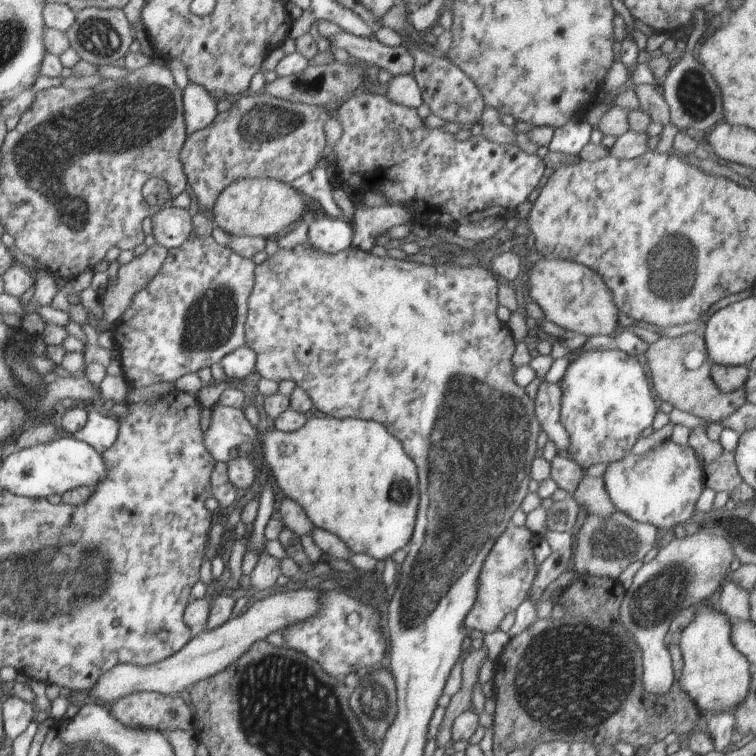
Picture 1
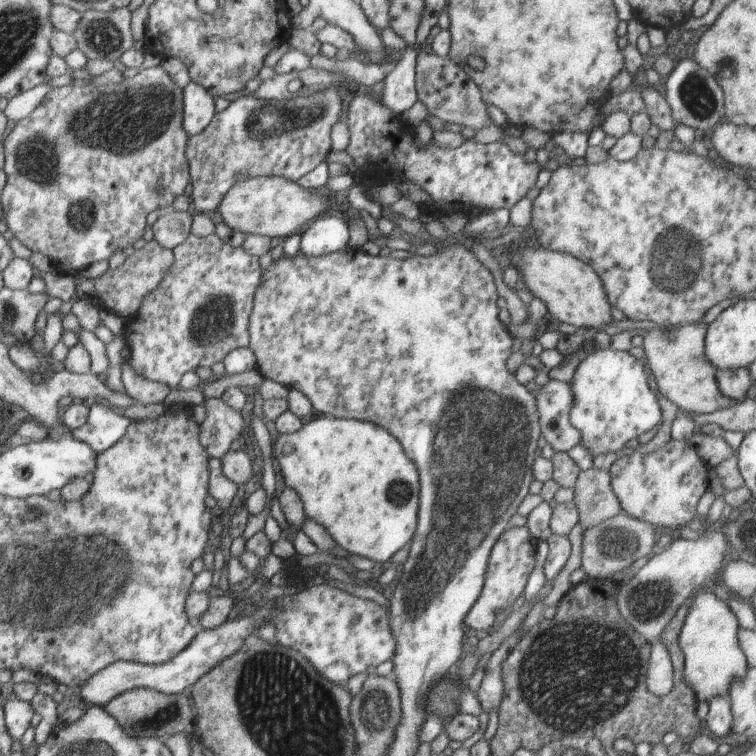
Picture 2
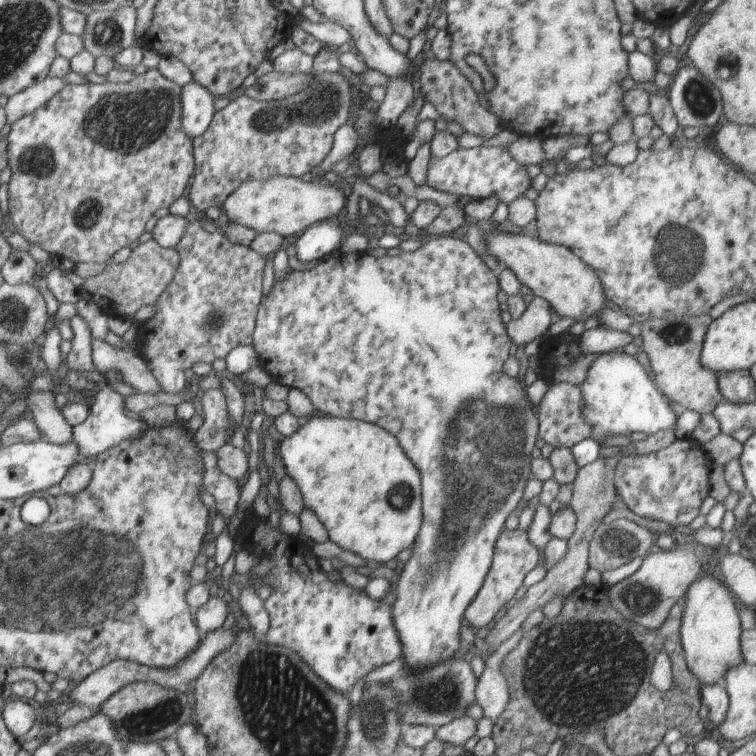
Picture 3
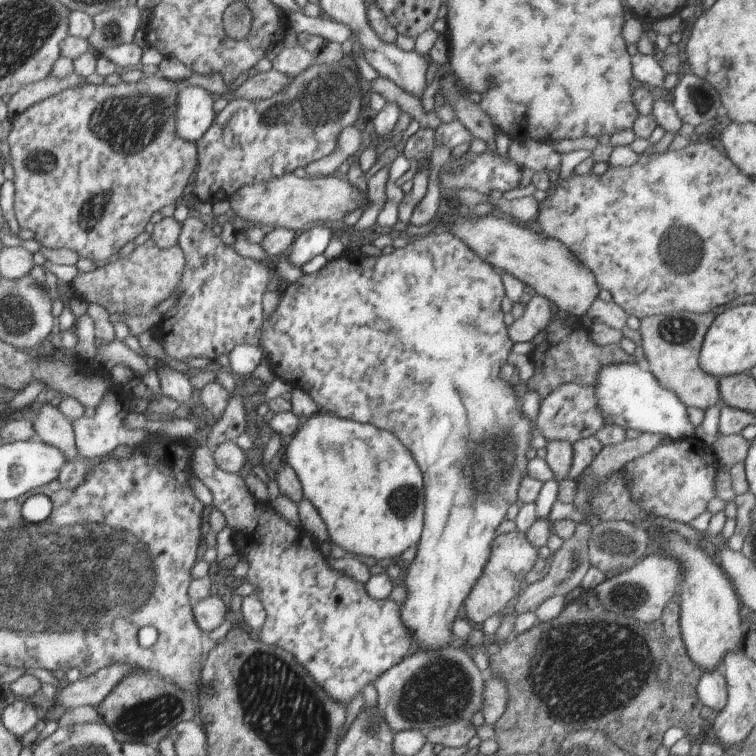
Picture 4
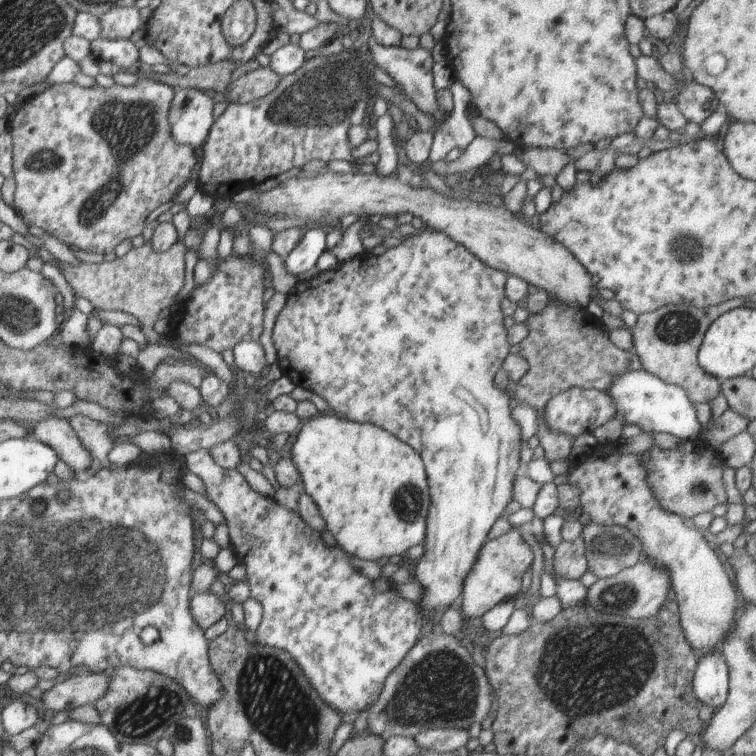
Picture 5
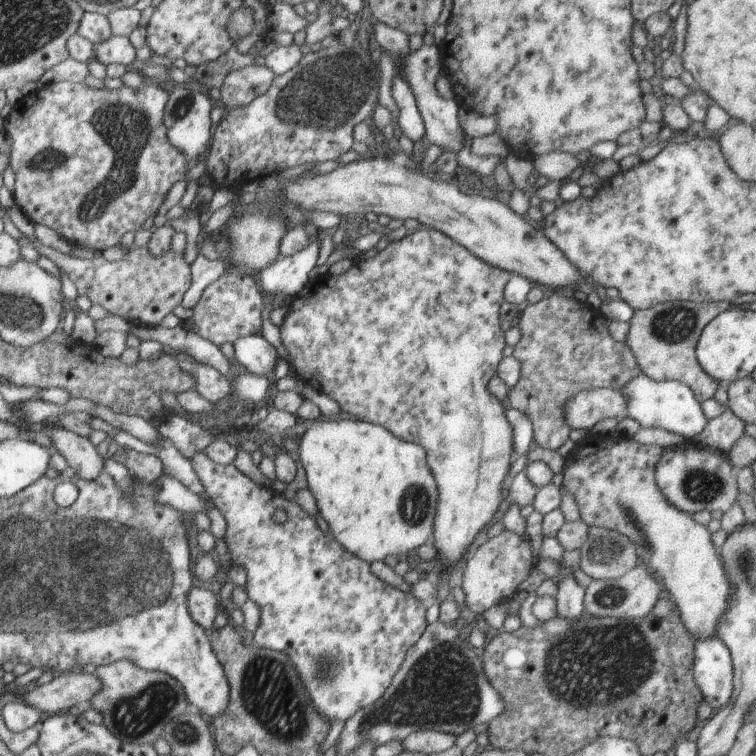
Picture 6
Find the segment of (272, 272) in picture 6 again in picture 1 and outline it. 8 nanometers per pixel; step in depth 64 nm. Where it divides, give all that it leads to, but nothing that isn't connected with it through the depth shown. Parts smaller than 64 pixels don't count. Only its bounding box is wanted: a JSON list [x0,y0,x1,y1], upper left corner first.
[306,213,353,253]

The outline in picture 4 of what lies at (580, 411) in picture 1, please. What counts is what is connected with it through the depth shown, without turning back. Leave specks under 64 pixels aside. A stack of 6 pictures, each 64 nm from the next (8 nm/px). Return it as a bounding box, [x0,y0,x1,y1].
[592,362,696,442]

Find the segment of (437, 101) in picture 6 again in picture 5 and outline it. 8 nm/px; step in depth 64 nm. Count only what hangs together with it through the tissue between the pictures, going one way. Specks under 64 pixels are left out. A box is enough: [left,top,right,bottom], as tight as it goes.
[368,36,447,131]

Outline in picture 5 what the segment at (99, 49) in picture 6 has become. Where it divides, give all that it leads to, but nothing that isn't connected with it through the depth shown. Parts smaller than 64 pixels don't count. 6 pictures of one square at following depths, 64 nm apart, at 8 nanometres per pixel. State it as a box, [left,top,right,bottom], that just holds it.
[91,39,140,71]

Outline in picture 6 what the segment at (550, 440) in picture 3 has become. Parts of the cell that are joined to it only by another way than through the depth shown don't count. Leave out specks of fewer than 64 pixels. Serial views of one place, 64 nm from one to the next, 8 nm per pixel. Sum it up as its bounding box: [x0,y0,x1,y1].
[563,389,627,431]

